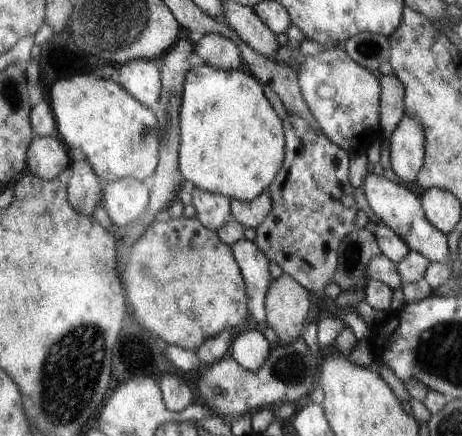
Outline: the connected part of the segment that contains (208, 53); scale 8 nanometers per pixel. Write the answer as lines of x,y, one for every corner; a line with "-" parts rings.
206,33
195,48
206,65
221,70
246,69
241,47
224,34

